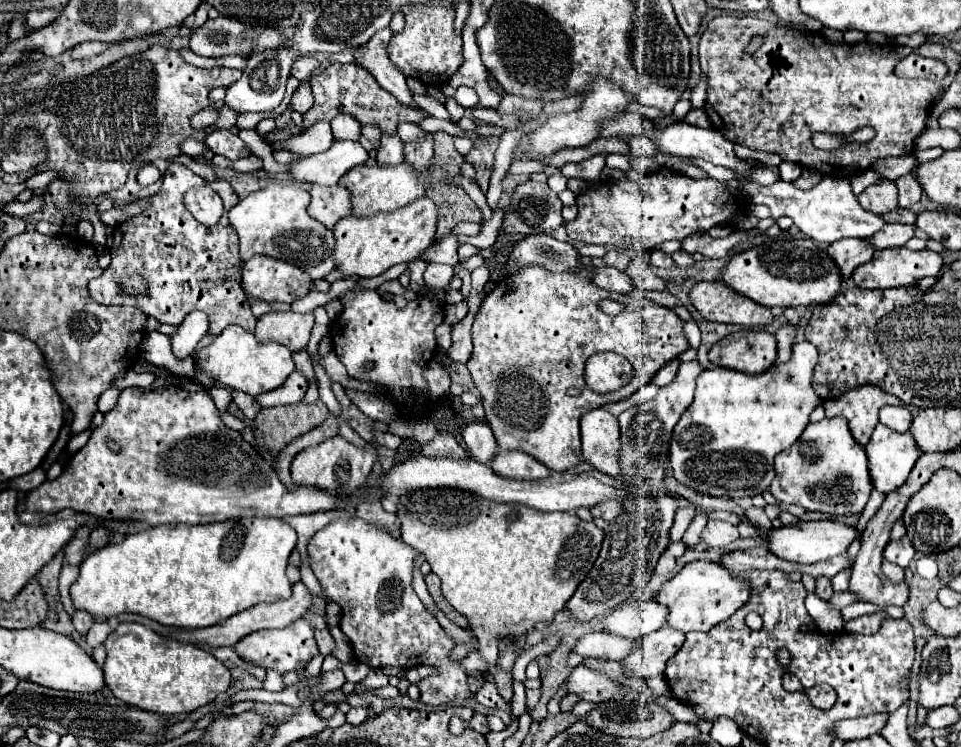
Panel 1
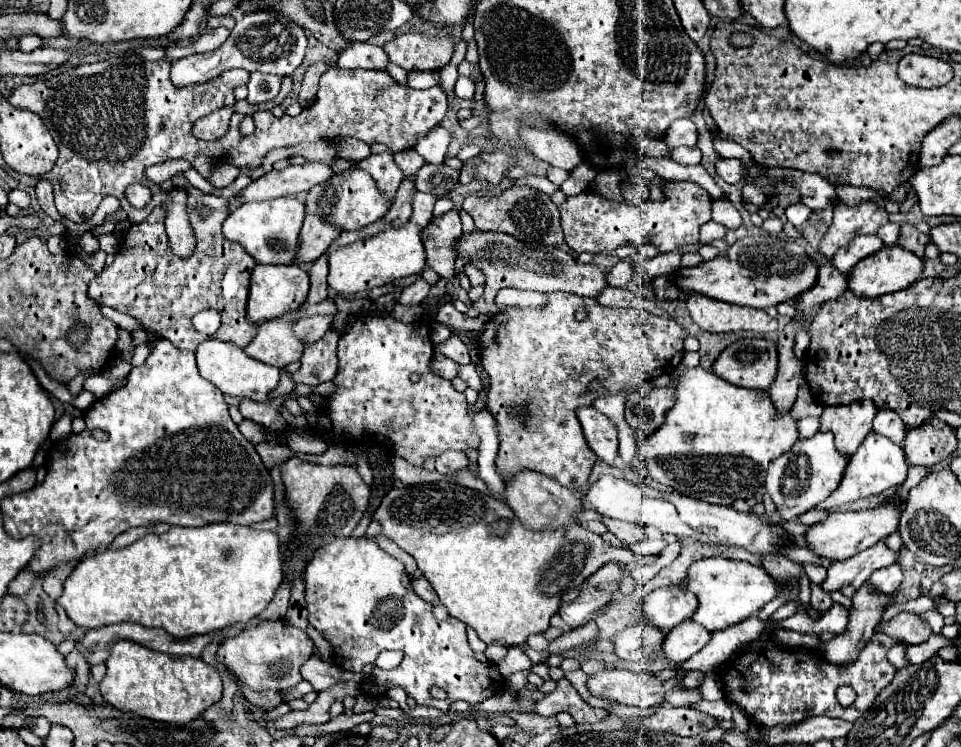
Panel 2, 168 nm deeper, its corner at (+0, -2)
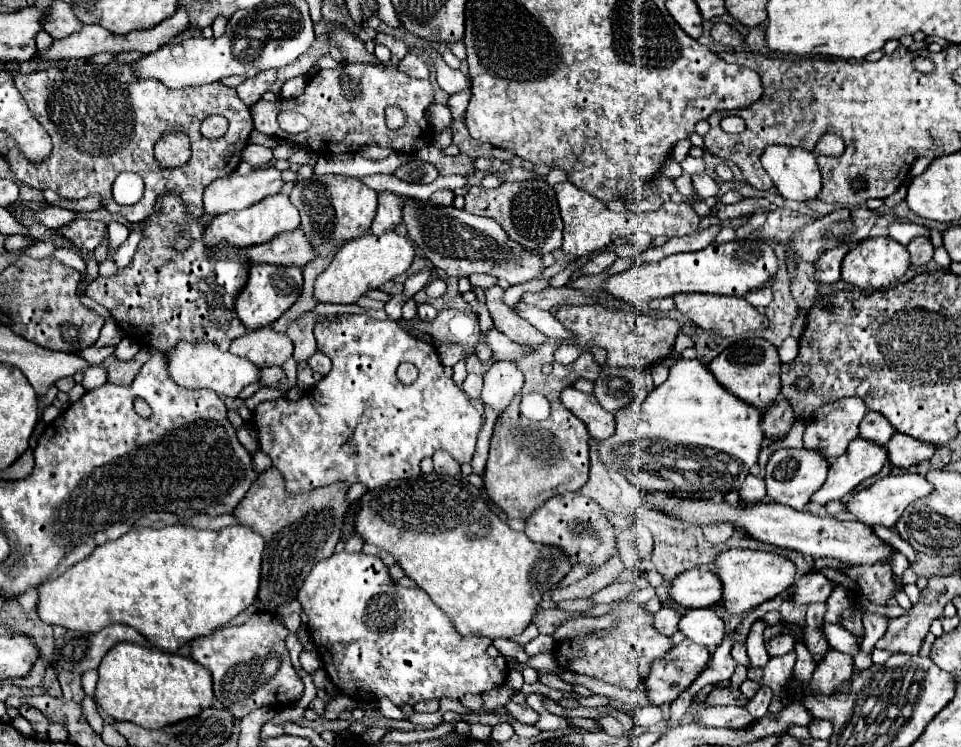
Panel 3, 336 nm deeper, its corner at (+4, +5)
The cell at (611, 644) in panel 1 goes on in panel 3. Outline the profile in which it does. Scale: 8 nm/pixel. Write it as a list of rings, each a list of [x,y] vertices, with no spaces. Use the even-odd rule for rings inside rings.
[[[664,606],[654,616],[654,628],[664,636],[672,636],[678,630],[678,620],[680,620],[680,614],[674,608]]]

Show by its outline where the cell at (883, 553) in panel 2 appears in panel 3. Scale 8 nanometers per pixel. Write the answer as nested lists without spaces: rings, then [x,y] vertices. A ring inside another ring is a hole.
[[[810,572],[798,580],[794,598],[798,604],[824,602],[824,600],[828,600],[830,592],[832,592],[830,580],[822,572]]]

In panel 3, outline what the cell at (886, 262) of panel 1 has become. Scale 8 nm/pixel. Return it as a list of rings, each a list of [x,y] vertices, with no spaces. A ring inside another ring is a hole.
[[[882,236],[868,238],[862,240],[862,244],[852,246],[846,258],[842,260],[842,280],[852,288],[860,290],[884,290],[898,284],[898,280],[906,274],[908,268],[910,268],[910,254],[906,246]]]

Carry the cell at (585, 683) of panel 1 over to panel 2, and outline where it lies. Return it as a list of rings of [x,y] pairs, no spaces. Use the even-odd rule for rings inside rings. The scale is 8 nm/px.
[[[604,669],[588,679],[588,689],[598,697],[608,697],[622,705],[636,707],[656,707],[666,695],[664,681],[656,675],[626,669]]]

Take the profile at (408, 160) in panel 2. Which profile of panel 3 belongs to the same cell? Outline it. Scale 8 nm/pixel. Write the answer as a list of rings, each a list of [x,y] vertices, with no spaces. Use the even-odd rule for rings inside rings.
[[[388,230],[380,236],[376,234],[364,234],[356,240],[346,242],[330,266],[318,276],[314,286],[314,298],[316,302],[336,302],[336,304],[352,304],[360,296],[364,296],[366,290],[378,288],[384,282],[404,274],[412,260],[414,260],[414,244],[408,236],[398,234],[396,230]]]

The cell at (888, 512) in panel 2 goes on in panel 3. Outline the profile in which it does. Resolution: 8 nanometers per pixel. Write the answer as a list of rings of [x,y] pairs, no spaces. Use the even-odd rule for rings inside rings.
[[[900,474],[900,476],[886,476],[886,478],[880,478],[878,482],[874,482],[870,488],[854,494],[848,502],[846,502],[846,510],[856,516],[858,522],[862,522],[864,526],[868,528],[876,528],[876,526],[886,526],[886,528],[892,528],[898,518],[902,516],[904,508],[914,502],[916,498],[924,498],[932,492],[932,484],[926,482],[924,476],[920,474]]]

